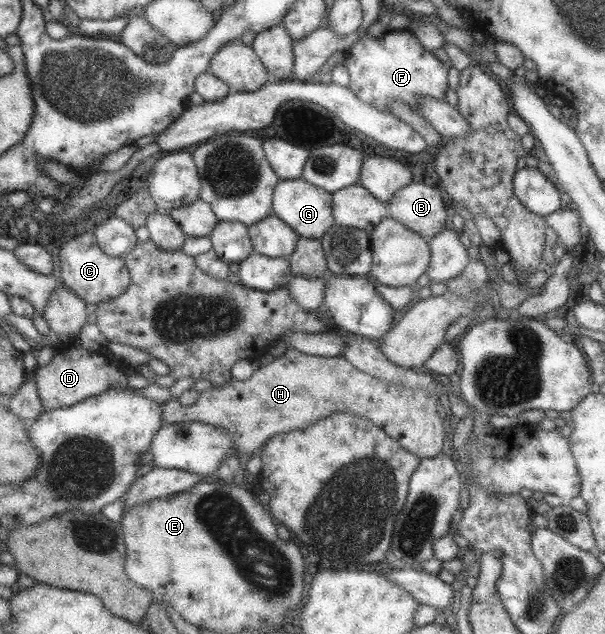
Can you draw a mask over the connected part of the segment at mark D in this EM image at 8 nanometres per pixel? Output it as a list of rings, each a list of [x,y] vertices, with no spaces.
[[[82,346],[71,350],[56,348],[54,356],[47,364],[34,370],[35,391],[43,410],[72,406],[85,398],[112,389],[115,384],[125,385],[124,373],[127,367],[119,361],[107,363],[97,353],[91,353]]]

